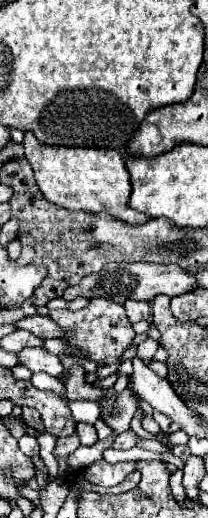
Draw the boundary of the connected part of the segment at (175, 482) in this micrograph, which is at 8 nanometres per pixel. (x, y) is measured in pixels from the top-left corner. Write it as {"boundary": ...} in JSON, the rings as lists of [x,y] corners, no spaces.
{"boundary":[[[176,470],[172,476],[170,476],[170,490],[172,490],[172,496],[174,496],[174,500],[176,502],[186,502],[188,500],[188,496],[186,496],[186,492],[184,492],[184,488],[182,488],[182,470]]]}

